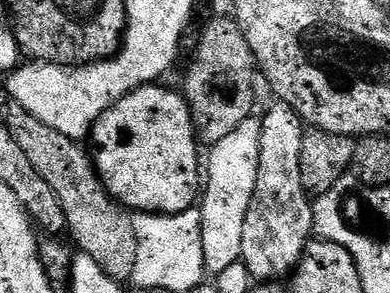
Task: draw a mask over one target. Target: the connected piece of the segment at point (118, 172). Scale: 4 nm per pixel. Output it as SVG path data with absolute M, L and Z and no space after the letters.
M157 83L148 84L145 88L138 88L124 98L120 98L120 102L116 102L107 112L103 112L102 116L92 125L88 135L88 144L92 149L92 159L94 167L98 169L98 177L102 179L102 185L106 187L106 193L110 195L111 198L117 200L123 208L134 214L140 212L159 212L162 216L171 216L172 214L180 214L184 210L195 207L195 205L199 203L200 156L198 160L198 148L200 149L200 141L194 131L194 124L191 122L189 105L186 103L185 95L178 90L169 92L166 88L158 87L162 86L159 86Z

